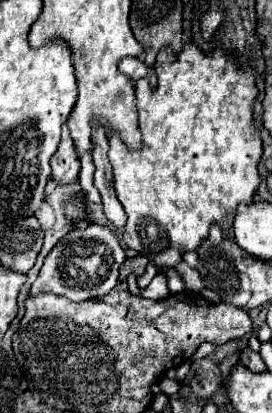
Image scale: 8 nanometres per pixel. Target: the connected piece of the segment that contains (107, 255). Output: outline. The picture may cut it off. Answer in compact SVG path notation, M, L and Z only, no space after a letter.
M96 223L76 227L70 233L66 233L48 253L38 279L30 289L30 295L54 293L70 301L88 301L94 297L102 297L110 293L110 289L114 289L118 281L118 269L124 261L126 253L108 227Z

